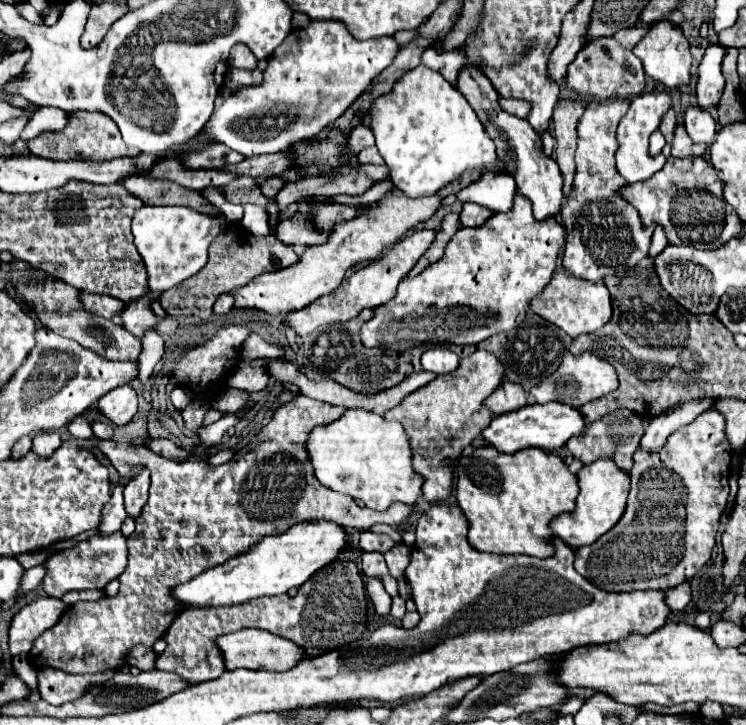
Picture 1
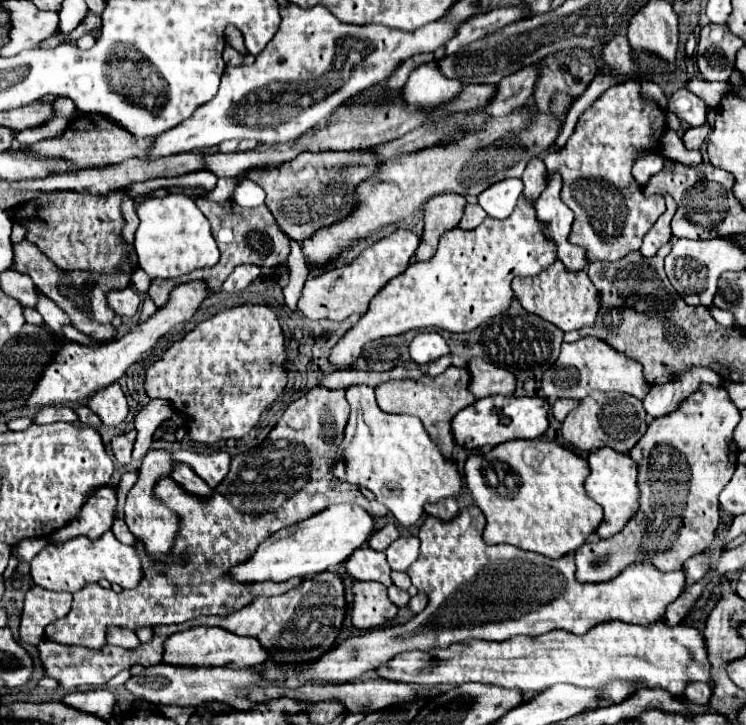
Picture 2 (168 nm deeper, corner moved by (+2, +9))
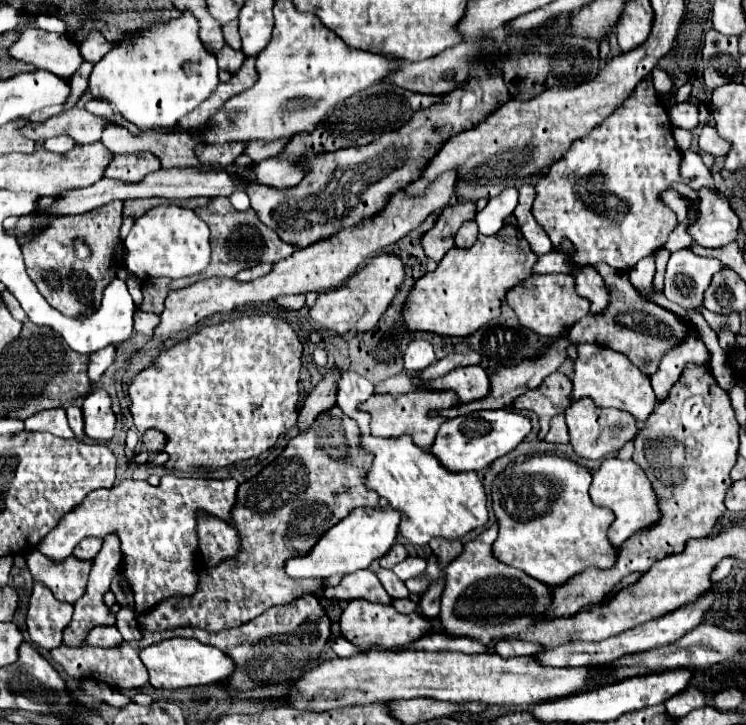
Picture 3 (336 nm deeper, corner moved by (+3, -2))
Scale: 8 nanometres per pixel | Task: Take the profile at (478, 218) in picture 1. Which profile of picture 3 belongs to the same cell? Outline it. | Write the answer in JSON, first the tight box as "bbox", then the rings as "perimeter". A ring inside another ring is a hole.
{"bbox":[456,221,478,249],"perimeter":[[[468,221],[456,233],[456,247],[462,247],[462,249],[472,247],[474,241],[476,241],[476,237],[478,237],[478,225],[474,221]]]}

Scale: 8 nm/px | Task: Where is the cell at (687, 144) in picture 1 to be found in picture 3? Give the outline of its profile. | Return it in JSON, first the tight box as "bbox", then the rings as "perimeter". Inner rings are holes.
{"bbox":[700,127,730,157],"perimeter":[[[704,127],[700,135],[700,151],[714,157],[724,157],[730,151],[730,143],[722,139],[714,127]]]}

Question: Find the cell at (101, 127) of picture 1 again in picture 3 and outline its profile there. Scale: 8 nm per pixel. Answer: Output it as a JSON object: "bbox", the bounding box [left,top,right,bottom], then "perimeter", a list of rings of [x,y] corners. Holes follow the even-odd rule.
{"bbox":[104,151,160,181],"perimeter":[[[148,151],[144,153],[126,153],[126,155],[114,155],[112,163],[108,165],[104,177],[120,179],[120,181],[140,181],[148,173],[160,169],[160,159]]]}

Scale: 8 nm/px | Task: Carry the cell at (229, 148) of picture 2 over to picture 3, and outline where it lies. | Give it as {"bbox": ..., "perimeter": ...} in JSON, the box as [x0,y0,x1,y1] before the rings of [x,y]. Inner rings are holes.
{"bbox":[246,139,290,161],"perimeter":[[[278,139],[278,141],[250,141],[246,147],[246,155],[252,157],[252,161],[260,161],[266,157],[276,157],[284,151],[290,139]]]}

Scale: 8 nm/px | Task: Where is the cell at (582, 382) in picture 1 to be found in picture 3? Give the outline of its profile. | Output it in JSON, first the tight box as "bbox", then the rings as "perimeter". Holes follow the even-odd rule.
{"bbox":[572,343,658,421],"perimeter":[[[582,343],[576,347],[572,383],[574,383],[572,391],[574,401],[582,397],[592,397],[598,407],[616,407],[628,411],[636,421],[646,421],[658,403],[650,387],[648,375],[644,375],[636,365],[632,365],[626,355],[596,343]]]}

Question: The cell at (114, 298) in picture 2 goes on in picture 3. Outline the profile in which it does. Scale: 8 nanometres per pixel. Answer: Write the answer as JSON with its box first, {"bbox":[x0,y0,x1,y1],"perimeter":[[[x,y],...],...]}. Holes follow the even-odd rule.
{"bbox":[134,311,160,337],"perimeter":[[[136,311],[136,319],[134,319],[134,331],[142,333],[146,337],[154,335],[154,329],[160,323],[160,315],[154,313],[144,313],[144,311]]]}

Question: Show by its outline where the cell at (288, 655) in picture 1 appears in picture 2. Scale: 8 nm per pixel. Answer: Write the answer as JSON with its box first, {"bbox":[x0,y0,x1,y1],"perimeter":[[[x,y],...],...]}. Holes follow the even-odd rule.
{"bbox":[163,626,269,670],"perimeter":[[[197,626],[169,636],[163,662],[167,664],[197,664],[197,666],[227,666],[235,670],[253,668],[269,660],[269,650],[253,636],[239,636],[219,626]]]}

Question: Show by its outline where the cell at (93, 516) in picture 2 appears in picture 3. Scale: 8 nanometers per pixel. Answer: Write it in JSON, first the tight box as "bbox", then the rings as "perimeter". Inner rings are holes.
{"bbox":[74,539,102,561],"perimeter":[[[82,539],[82,541],[78,543],[78,547],[74,549],[74,557],[82,559],[82,561],[88,561],[88,559],[94,559],[94,557],[98,555],[100,547],[102,547],[100,539]]]}

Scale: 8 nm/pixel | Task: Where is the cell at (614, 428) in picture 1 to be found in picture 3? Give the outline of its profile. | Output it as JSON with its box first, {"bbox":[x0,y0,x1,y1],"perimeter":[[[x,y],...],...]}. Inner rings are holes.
{"bbox":[564,399,638,459],"perimeter":[[[578,399],[570,403],[570,407],[564,411],[566,425],[570,431],[570,443],[574,451],[584,459],[606,459],[618,455],[618,451],[636,437],[638,427],[632,415],[620,409],[604,409],[598,407],[592,399]]]}

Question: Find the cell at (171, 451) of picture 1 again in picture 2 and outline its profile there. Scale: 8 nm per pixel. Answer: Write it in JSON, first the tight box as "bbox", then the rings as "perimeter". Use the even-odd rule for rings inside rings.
{"bbox":[171,462,211,496],"perimeter":[[[173,462],[173,472],[171,478],[177,480],[177,484],[181,484],[187,492],[193,492],[197,496],[207,496],[211,492],[211,488],[205,484],[205,480],[201,480],[193,468],[189,468],[189,464],[183,462]]]}

